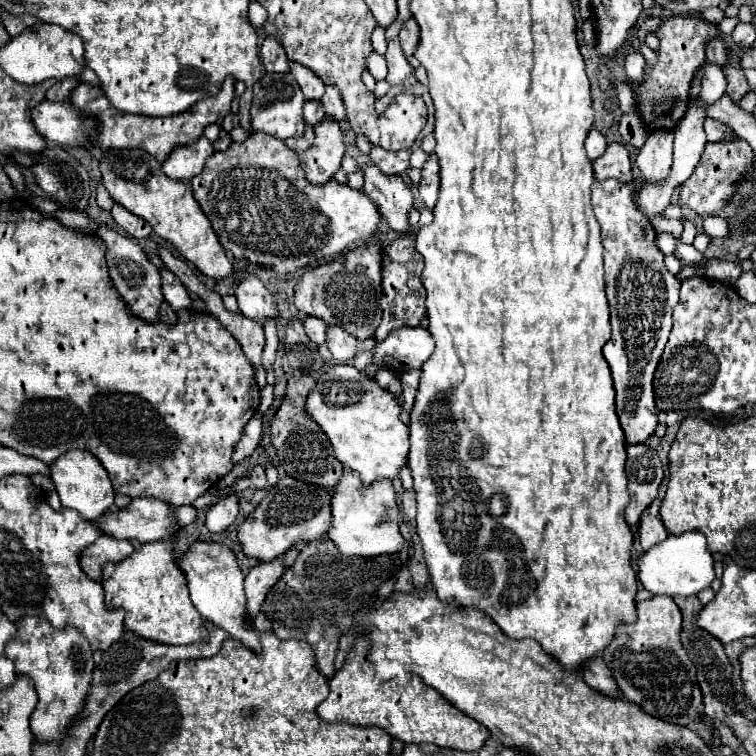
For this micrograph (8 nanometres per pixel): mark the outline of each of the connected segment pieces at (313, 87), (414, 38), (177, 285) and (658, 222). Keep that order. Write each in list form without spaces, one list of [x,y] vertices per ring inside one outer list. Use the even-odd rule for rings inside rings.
[[[290,62],[290,74],[300,84],[306,100],[320,100],[322,98],[322,90],[326,90],[326,86],[312,70],[308,70],[306,66],[300,66],[296,62]]]
[[[410,18],[406,26],[400,30],[400,44],[406,56],[412,56],[414,50],[418,48],[418,24],[414,22],[414,18]]]
[[[162,268],[160,270],[162,274],[162,288],[164,288],[164,300],[174,308],[174,310],[180,310],[180,308],[188,308],[190,306],[190,296],[184,288],[184,284],[180,282],[180,278],[170,272],[168,268]]]
[[[656,218],[654,220],[654,230],[656,232],[668,232],[672,234],[674,238],[678,238],[682,234],[682,222],[680,220],[662,220],[662,218]]]

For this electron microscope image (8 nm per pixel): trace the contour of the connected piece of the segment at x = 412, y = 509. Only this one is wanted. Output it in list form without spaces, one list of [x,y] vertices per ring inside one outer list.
[[[406,490],[402,496],[402,510],[406,514],[406,518],[412,522],[416,518],[416,494],[414,490]]]

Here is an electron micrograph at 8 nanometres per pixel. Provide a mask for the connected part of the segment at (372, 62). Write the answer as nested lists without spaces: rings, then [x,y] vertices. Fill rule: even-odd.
[[[372,52],[372,54],[366,58],[366,62],[368,62],[368,70],[370,70],[370,74],[374,76],[374,80],[384,80],[384,78],[386,78],[388,70],[386,70],[386,60],[384,60],[384,56]]]

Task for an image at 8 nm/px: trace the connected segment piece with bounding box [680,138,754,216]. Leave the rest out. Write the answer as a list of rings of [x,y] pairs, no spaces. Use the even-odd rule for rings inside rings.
[[[736,138],[732,142],[707,142],[694,174],[682,184],[680,204],[688,206],[690,210],[694,210],[700,216],[716,214],[726,204],[726,200],[732,196],[734,184],[742,178],[746,166],[752,162],[752,158],[754,158],[752,148],[740,138]]]

